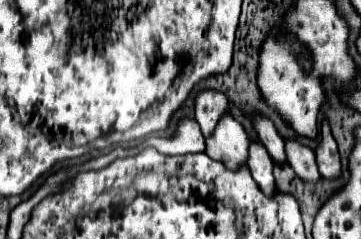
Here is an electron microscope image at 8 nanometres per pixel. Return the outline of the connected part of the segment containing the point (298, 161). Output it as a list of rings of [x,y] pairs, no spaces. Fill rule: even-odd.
[[[284,139],[284,151],[288,155],[290,167],[296,171],[298,177],[306,181],[318,181],[320,173],[314,161],[314,153],[310,147],[302,145],[298,139]]]

